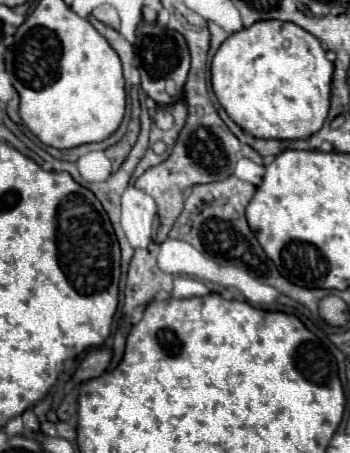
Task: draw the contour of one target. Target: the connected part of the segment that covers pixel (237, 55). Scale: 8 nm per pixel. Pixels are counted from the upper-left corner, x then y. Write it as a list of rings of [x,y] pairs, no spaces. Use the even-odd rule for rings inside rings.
[[[269,19],[269,21],[255,21],[251,27],[245,27],[233,35],[229,35],[219,51],[213,57],[211,63],[211,83],[213,83],[213,91],[221,103],[221,107],[227,111],[227,115],[245,131],[249,131],[253,137],[259,139],[307,139],[313,133],[317,133],[323,125],[323,121],[327,119],[329,113],[329,95],[331,95],[331,77],[333,77],[333,63],[325,57],[325,49],[321,45],[321,41],[317,37],[313,37],[309,31],[301,29],[299,25],[293,25],[289,21],[277,21],[277,19]]]

